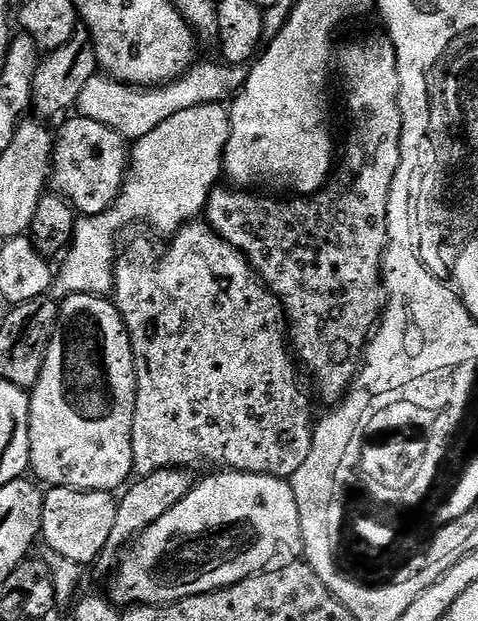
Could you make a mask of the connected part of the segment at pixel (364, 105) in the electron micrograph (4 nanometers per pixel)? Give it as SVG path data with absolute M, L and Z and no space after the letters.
M380 35L381 37L361 37L358 41L353 41L350 45L345 45L342 47L340 46L339 52L336 54L335 61L336 64L339 66L339 73L341 69L341 85L345 88L345 109L349 112L349 134L345 137L345 150L340 150L339 153L339 160L336 162L335 168L331 174L331 179L326 181L325 186L319 190L317 193L312 195L297 195L294 196L292 199L293 201L276 201L276 196L273 195L261 195L265 197L256 197L256 192L253 191L242 191L240 188L237 187L228 187L229 189L224 189L224 187L218 187L213 190L212 193L209 195L209 202L205 204L205 212L203 214L204 220L207 222L208 225L213 228L215 233L218 233L223 240L227 243L231 243L231 247L235 247L240 251L240 253L245 256L249 260L249 264L253 266L253 270L256 271L258 277L261 278L262 281L265 282L266 285L269 286L271 292L281 300L281 306L285 309L285 316L287 318L287 337L288 340L291 342L291 349L292 352L295 354L296 360L300 362L302 366L307 370L309 368L309 373L313 376L313 381L317 384L317 393L319 396L322 397L323 400L329 401L328 403L336 403L341 400L342 397L345 396L346 393L349 392L349 386L352 385L354 377L357 376L358 369L361 368L363 361L362 357L365 352L366 345L369 344L369 339L371 334L376 330L380 320L382 312L385 308L385 289L383 286L383 282L381 279L381 260L385 258L385 245L388 243L388 225L387 225L387 215L388 215L388 195L391 193L391 183L392 180L395 179L395 173L397 172L400 161L401 161L401 134L403 132L401 128L401 112L399 111L399 67L397 66L397 52L395 51L395 47L391 43L391 39L388 35Z

